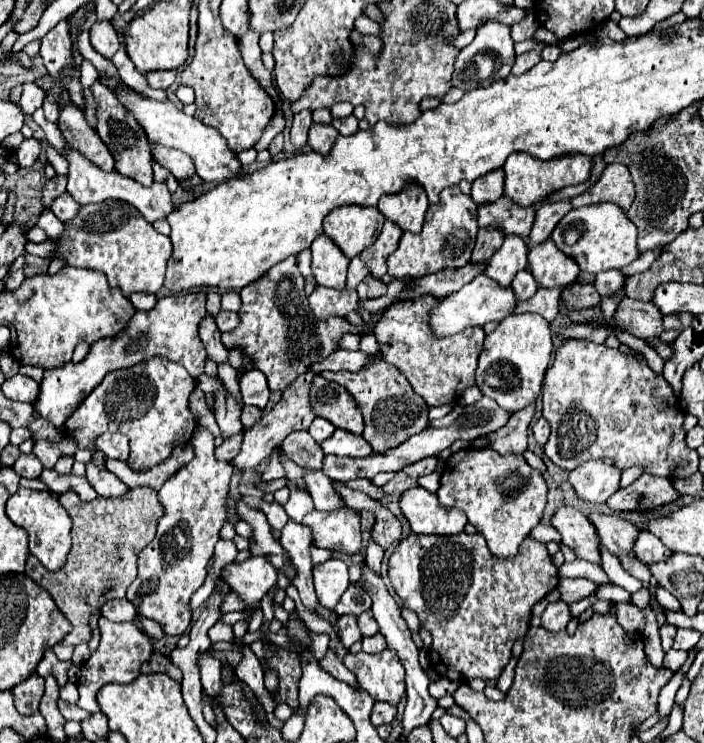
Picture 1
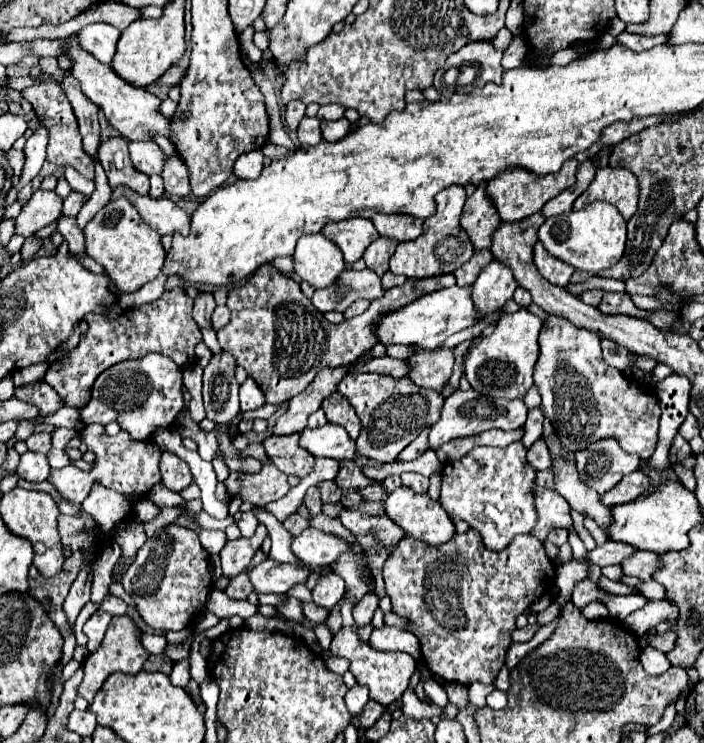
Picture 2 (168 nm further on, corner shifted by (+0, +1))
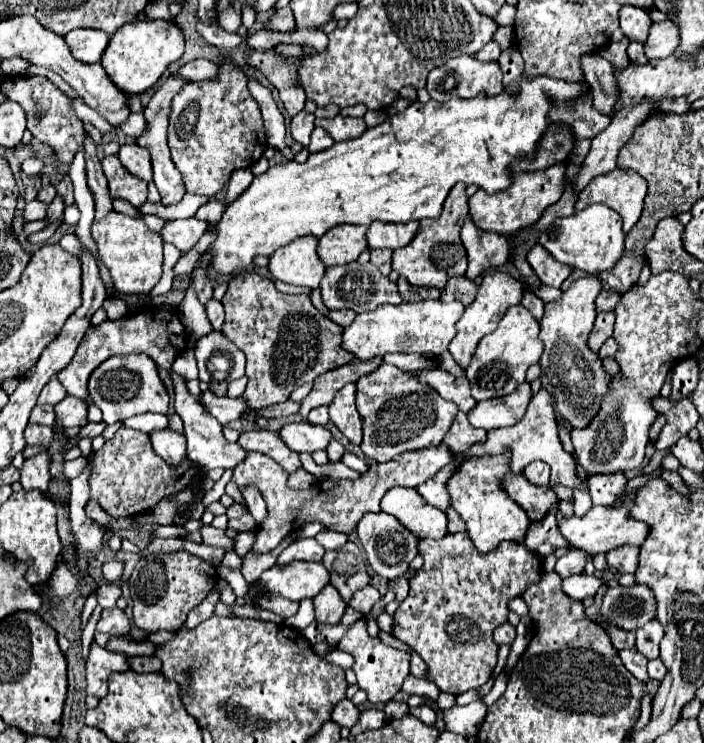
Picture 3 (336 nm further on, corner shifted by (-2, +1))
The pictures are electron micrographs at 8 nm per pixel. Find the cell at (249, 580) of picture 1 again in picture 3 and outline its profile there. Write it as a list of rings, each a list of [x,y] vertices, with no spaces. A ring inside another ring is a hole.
[[[296,562],[280,570],[278,566],[266,570],[260,576],[260,590],[276,590],[276,594],[288,600],[314,598],[330,582],[330,572],[324,564],[316,562]]]

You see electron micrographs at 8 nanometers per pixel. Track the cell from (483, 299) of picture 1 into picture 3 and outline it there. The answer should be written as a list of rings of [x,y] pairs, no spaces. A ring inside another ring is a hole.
[[[424,300],[424,302],[402,302],[398,306],[380,306],[380,310],[358,314],[348,328],[342,332],[342,348],[354,358],[368,362],[374,356],[384,356],[388,352],[428,352],[442,354],[450,340],[456,336],[456,324],[464,312],[460,302],[440,302],[440,300]]]

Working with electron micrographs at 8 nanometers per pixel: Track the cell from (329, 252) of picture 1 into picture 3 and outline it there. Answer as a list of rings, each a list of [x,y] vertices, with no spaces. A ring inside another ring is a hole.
[[[312,236],[296,238],[296,242],[282,246],[270,256],[268,262],[270,274],[286,284],[318,288],[326,266],[320,262],[316,246],[318,238]]]

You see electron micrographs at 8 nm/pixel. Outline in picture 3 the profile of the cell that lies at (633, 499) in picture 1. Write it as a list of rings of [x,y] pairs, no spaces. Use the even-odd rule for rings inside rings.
[[[622,472],[614,474],[592,474],[588,476],[588,490],[594,504],[614,504],[616,498],[624,492],[626,476]]]

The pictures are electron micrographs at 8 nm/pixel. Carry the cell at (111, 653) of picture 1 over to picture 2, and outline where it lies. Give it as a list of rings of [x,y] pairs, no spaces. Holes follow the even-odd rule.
[[[114,616],[106,636],[100,644],[100,648],[92,654],[88,654],[88,658],[84,660],[84,680],[78,686],[78,696],[86,698],[88,702],[92,702],[94,694],[100,690],[100,686],[104,684],[104,680],[114,674],[114,672],[122,672],[122,674],[138,674],[142,670],[142,664],[146,662],[146,658],[150,656],[148,650],[142,646],[140,642],[140,628],[132,622],[130,616]]]

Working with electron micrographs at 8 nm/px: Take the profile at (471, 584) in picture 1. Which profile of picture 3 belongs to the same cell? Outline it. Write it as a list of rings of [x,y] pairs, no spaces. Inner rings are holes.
[[[466,532],[446,534],[442,540],[424,538],[418,544],[418,552],[424,558],[424,566],[410,580],[410,594],[394,614],[394,636],[416,650],[428,666],[428,680],[442,692],[458,696],[466,690],[480,688],[486,684],[496,666],[498,644],[492,640],[492,630],[508,620],[508,602],[522,596],[524,586],[530,586],[536,578],[540,578],[540,558],[538,554],[522,548],[518,542],[500,542],[496,550],[478,552]]]

